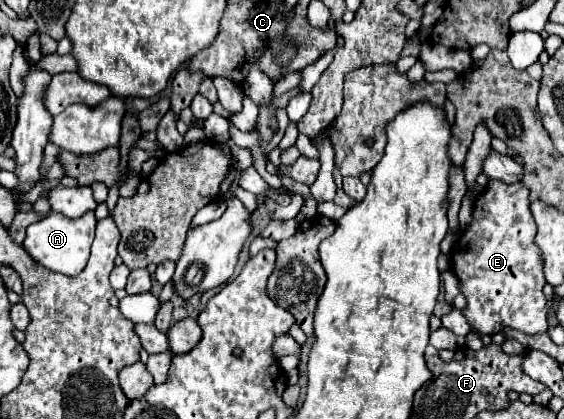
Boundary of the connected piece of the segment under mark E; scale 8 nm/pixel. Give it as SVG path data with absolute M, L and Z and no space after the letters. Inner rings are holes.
M488 182L474 204L474 220L452 248L452 270L460 280L460 292L468 304L464 316L482 334L496 334L502 326L540 334L548 328L548 300L542 294L542 252L534 244L536 224L530 212L526 186L520 182Z

